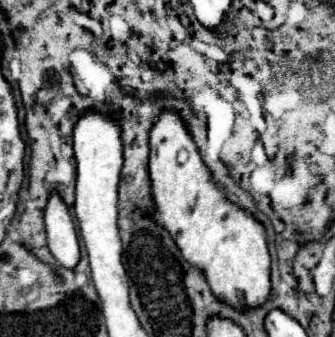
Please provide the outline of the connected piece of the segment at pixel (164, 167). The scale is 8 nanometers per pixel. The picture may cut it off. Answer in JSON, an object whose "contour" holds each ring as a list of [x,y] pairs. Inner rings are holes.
{"contour":[[[164,111],[150,131],[150,195],[156,207],[150,217],[170,233],[190,267],[202,271],[218,301],[240,311],[266,303],[270,295],[266,231],[246,211],[226,203],[224,191],[212,183],[180,115],[172,111]]]}

